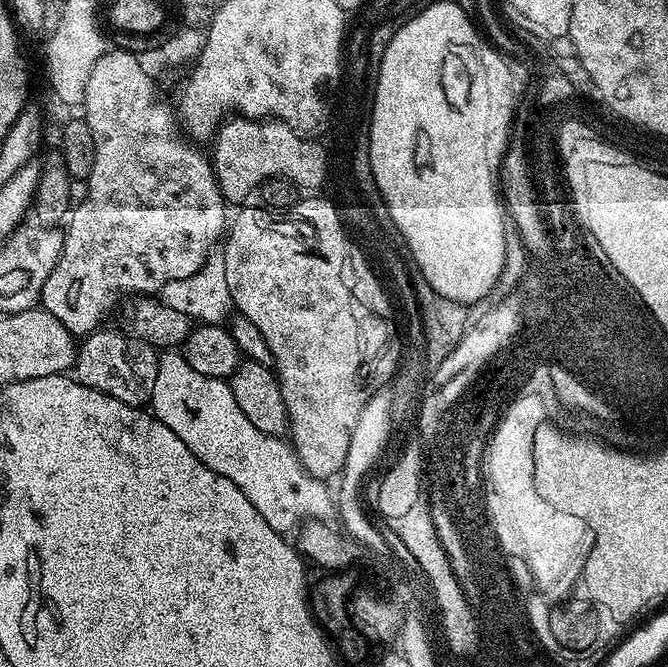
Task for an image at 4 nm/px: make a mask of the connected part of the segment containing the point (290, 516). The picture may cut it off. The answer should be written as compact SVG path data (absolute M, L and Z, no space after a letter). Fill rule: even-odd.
M176 350L161 351L159 357L150 401L152 415L170 426L214 474L230 478L275 532L288 534L291 528L292 531L299 529L305 520L327 521L331 512L333 515L334 496L328 493L324 485L327 483L304 469L291 443L278 436L262 434L262 430L242 414L242 406L234 402L232 385L227 379L198 374Z

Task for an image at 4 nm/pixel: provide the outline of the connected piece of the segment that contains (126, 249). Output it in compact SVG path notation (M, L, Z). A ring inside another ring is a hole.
M105 50L101 57L94 64L87 79L84 101L82 103L82 118L90 126L90 134L94 134L94 170L88 176L86 187L88 187L88 197L84 201L77 203L71 209L70 215L66 220L66 231L64 232L64 249L54 266L50 270L50 278L42 286L40 304L66 330L70 330L73 336L83 338L89 332L97 331L104 320L104 315L112 308L112 303L119 298L123 292L136 292L132 294L156 294L160 288L175 279L188 278L199 271L201 266L206 263L208 255L217 247L218 241L225 235L226 220L224 224L224 208L226 201L220 187L216 181L216 174L212 170L212 161L207 155L199 152L197 145L189 141L187 135L182 131L178 123L177 113L156 93L157 81L148 76L145 71L138 66L136 53L125 52L123 50Z

